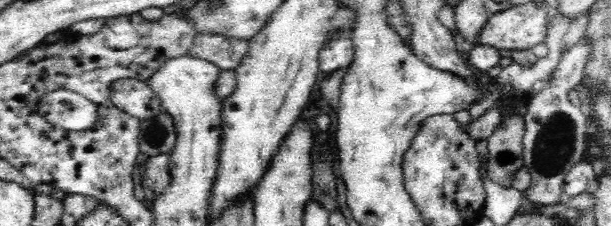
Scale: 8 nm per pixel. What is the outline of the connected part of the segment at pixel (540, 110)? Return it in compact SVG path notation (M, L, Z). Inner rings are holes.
M581 40L565 51L551 74L553 79L531 93L527 111L523 116L525 120L524 167L529 170L532 178L531 186L524 193L531 201L543 203L545 206L565 202L561 185L571 167L585 159L587 117L579 107L569 102L567 95L570 89L575 89L580 84L590 51L589 40Z

